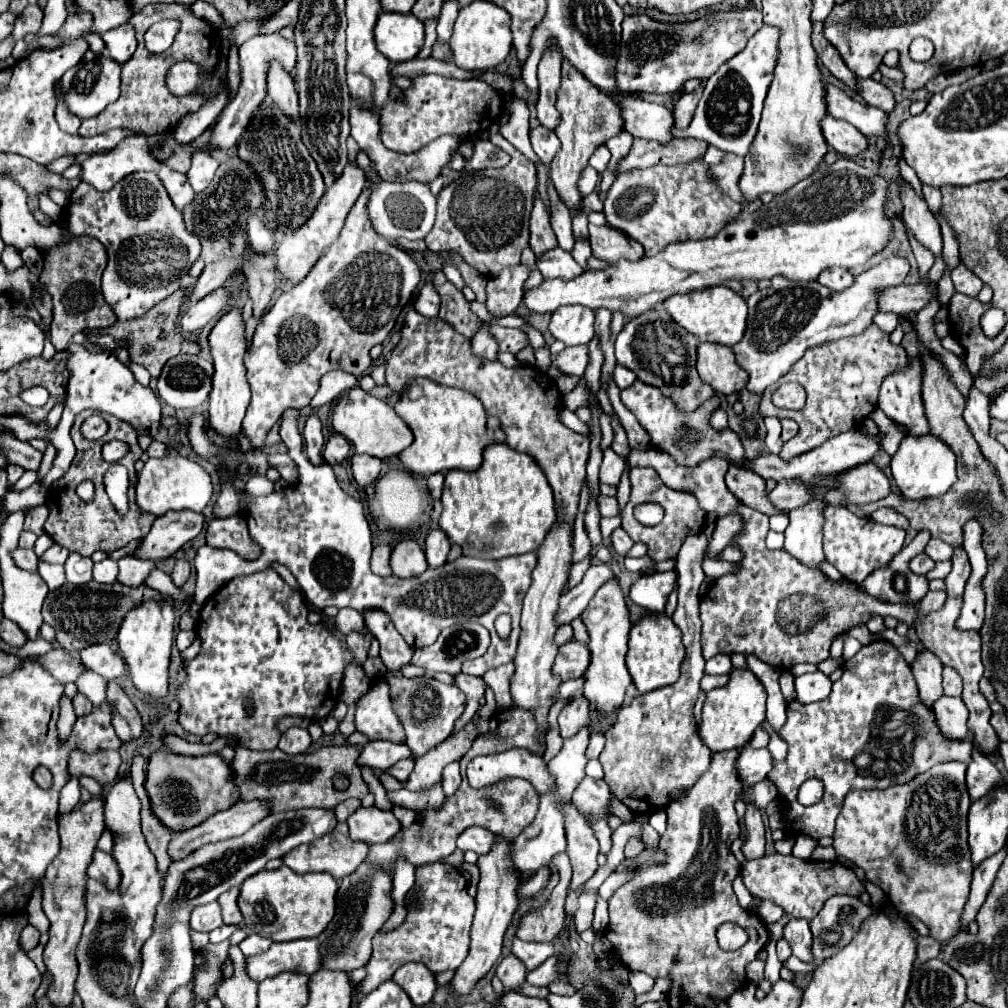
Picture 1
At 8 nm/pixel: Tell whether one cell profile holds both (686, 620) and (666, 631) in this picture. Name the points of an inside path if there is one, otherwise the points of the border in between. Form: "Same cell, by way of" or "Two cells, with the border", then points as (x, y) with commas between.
Two cells, with the border (640, 695), (670, 686), (680, 678), (681, 664), (685, 659), (686, 648), (682, 641), (681, 629), (673, 622), (670, 616)

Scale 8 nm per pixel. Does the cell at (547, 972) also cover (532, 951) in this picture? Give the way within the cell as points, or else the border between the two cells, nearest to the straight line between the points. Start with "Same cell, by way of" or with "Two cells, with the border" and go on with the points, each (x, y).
Two cells, with the border (528, 971), (534, 970), (535, 968), (537, 968), (537, 966), (543, 964), (543, 962), (545, 962), (545, 960), (547, 960), (549, 956), (555, 955)

